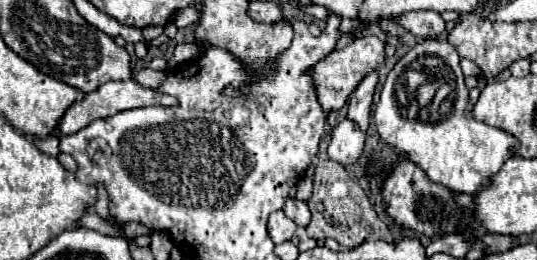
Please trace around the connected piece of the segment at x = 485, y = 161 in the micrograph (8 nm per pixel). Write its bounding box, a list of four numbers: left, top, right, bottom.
[375,40,517,194]

